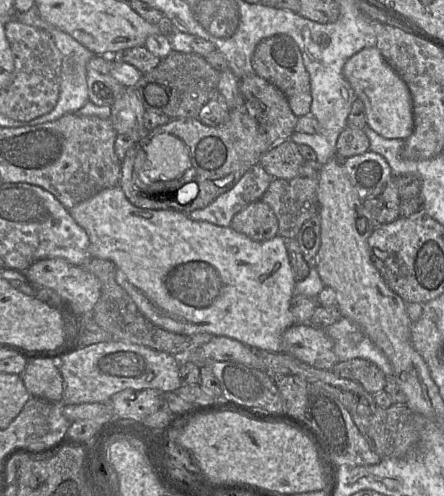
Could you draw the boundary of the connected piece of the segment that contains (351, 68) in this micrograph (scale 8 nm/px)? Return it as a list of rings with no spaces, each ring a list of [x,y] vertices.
[[[376,46],[352,55],[343,66],[343,76],[365,107],[367,125],[386,139],[406,140],[414,130],[412,97],[407,84]]]

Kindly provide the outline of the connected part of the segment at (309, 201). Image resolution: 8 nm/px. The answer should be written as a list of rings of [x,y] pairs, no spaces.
[[[298,176],[291,180],[273,179],[260,200],[270,206],[278,220],[278,235],[285,238],[287,251],[301,251],[296,236],[303,224],[318,213],[317,178]]]

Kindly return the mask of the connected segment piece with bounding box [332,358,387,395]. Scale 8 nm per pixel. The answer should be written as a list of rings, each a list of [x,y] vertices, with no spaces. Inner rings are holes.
[[[353,358],[338,362],[332,372],[341,378],[359,382],[371,395],[383,391],[386,386],[386,376],[373,362],[363,358]]]

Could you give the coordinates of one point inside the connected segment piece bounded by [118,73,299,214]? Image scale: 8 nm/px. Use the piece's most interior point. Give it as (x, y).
(219, 156)

